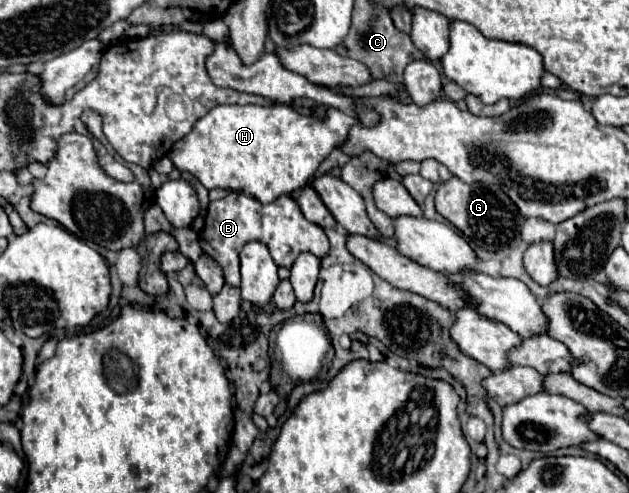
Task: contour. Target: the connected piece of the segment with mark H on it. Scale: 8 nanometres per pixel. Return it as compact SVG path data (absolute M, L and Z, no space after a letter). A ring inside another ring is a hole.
M306 98L294 100L292 104L272 104L272 106L226 104L226 106L212 108L204 118L200 118L192 128L192 132L174 144L168 156L178 170L190 172L208 190L228 188L228 190L252 196L262 204L268 204L282 194L290 194L306 186L306 182L318 170L322 160L328 158L336 146L346 142L348 132L354 124L358 124L356 116L350 116L336 108L328 108L324 120L320 120L316 116L316 102L310 102ZM298 108L308 108L310 114L300 114Z

